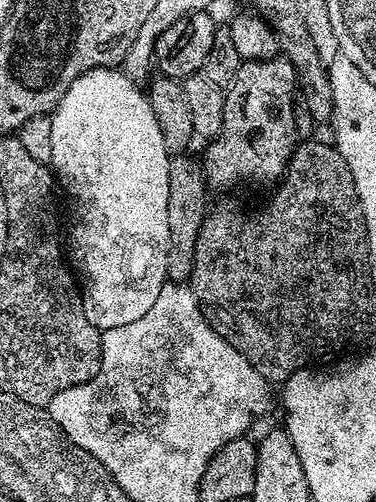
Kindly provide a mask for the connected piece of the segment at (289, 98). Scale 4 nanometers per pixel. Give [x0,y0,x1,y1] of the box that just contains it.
[201,56,297,189]

